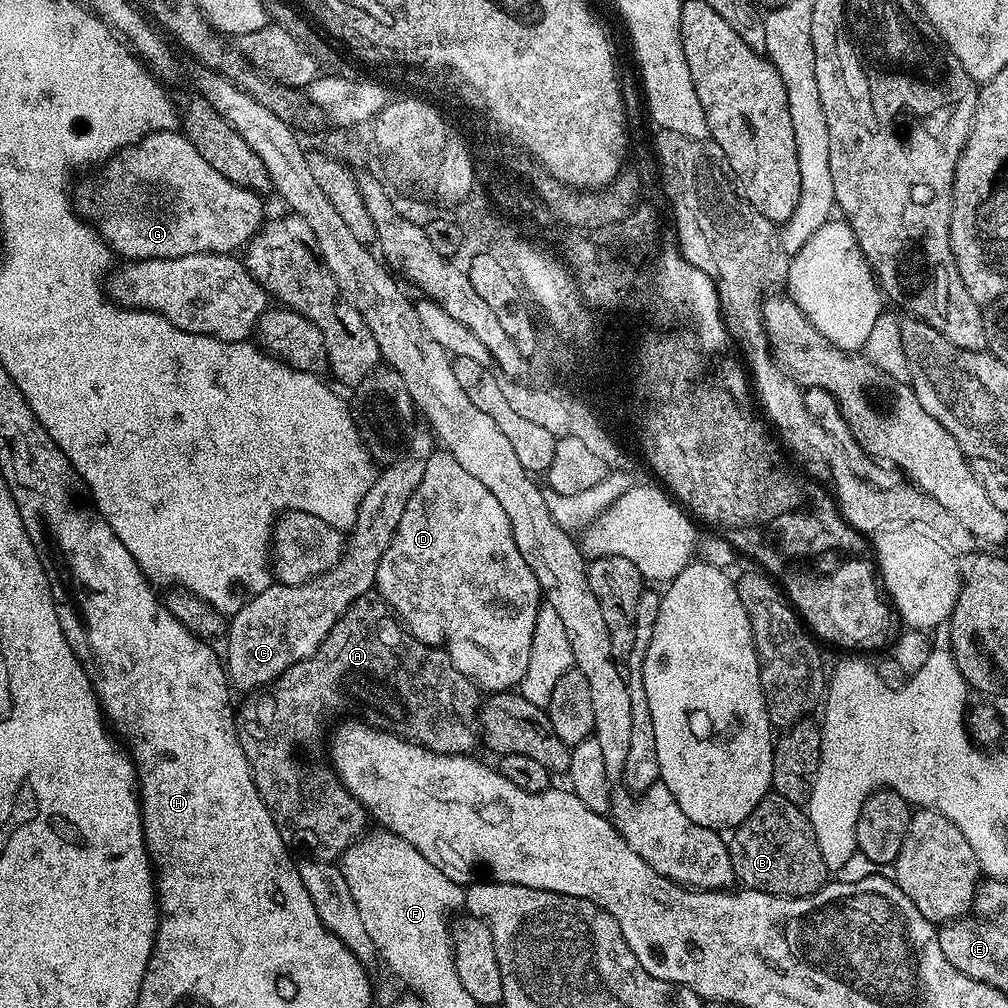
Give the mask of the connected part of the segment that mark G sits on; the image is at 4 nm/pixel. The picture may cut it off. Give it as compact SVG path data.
M180 130L151 132L137 144L121 148L103 165L108 184L100 184L93 192L75 197L81 217L87 218L117 257L134 260L169 260L199 252L235 253L260 231L265 223L264 204L257 193L227 180L194 150Z

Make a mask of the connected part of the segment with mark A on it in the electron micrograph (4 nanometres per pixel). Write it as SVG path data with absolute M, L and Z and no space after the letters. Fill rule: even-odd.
M371 591L366 593L364 596L359 596L359 598L350 605L347 610L342 613L342 615L338 618L338 622L334 622L334 626L330 630L330 634L326 634L326 638L322 641L322 643L318 646L318 650L314 653L313 656L310 658L306 658L302 662L298 662L294 666L290 666L284 671L283 674L277 680L272 681L271 684L253 691L251 694L245 695L243 697L244 705L239 705L238 711L235 713L236 718L236 737L240 740L240 745L242 746L242 750L246 754L246 758L250 762L250 766L252 767L252 777L254 778L254 782L256 783L256 789L258 790L258 794L262 798L262 802L264 805L270 809L272 812L272 817L274 818L274 822L278 826L278 830L282 834L282 838L284 839L284 843L291 846L293 849L296 848L308 848L307 855L309 857L315 858L317 860L326 860L329 862L335 861L337 858L343 856L344 852L355 840L360 839L361 836L365 835L366 829L369 827L367 824L370 824L370 817L367 812L365 812L362 805L355 798L352 797L350 794L350 790L346 790L346 786L343 782L340 781L339 776L336 774L335 768L332 766L331 759L328 754L328 750L326 747L326 733L329 731L330 723L328 724L328 719L331 718L332 712L340 711L344 713L340 714L355 714L357 717L363 718L367 723L371 724L374 728L383 728L389 732L395 732L397 736L405 737L409 740L415 740L416 743L424 745L425 748L433 748L436 752L450 752L453 754L464 754L467 753L469 750L472 750L472 747L475 744L478 744L478 736L474 729L477 727L478 724L478 713L480 711L480 705L482 703L482 692L477 685L472 683L470 677L462 672L462 670L458 670L458 666L454 666L454 662L449 658L447 651L443 647L440 646L433 646L430 644L424 644L421 640L413 636L411 632L408 631L407 627L398 619L395 612L392 611L392 607L389 606L382 597L379 596L375 591Z

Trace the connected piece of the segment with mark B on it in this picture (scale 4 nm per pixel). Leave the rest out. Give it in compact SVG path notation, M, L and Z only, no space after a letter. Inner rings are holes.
M774 790L769 791L762 802L754 806L754 810L750 810L748 817L737 828L731 829L727 845L736 880L743 887L759 892L775 896L809 896L823 888L830 876L826 862L822 862L822 853L818 851L818 838L814 838L807 811L801 805L782 798Z

